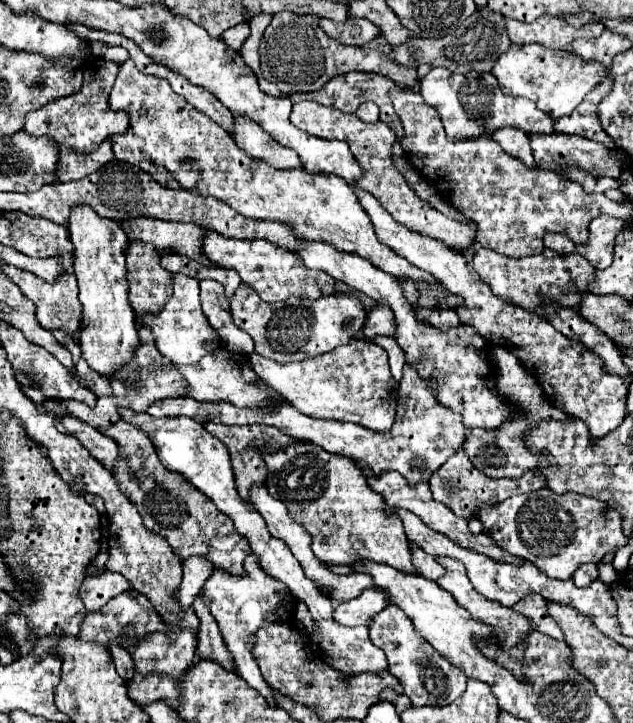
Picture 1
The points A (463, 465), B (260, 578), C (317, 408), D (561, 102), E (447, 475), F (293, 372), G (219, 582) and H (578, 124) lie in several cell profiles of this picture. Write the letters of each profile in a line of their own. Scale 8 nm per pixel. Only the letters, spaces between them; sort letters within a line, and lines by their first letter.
A E
B G
C F
D
H

